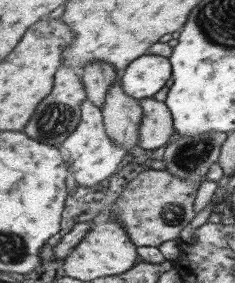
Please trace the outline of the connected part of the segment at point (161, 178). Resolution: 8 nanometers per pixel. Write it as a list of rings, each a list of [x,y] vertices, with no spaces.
[[[147,169],[127,184],[113,202],[109,215],[127,230],[131,241],[137,246],[160,246],[168,240],[178,240],[180,230],[188,226],[195,217],[194,200],[196,184],[172,176],[165,170]]]

